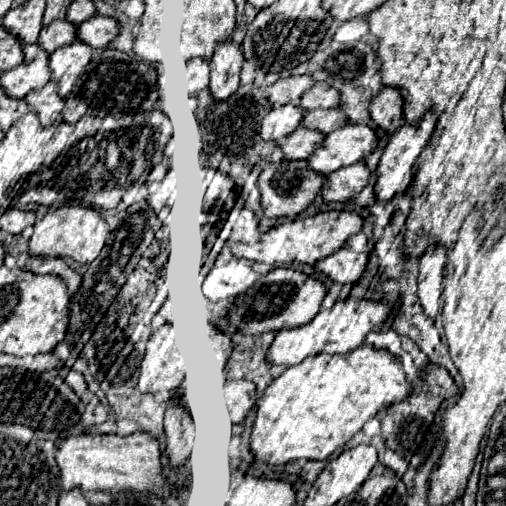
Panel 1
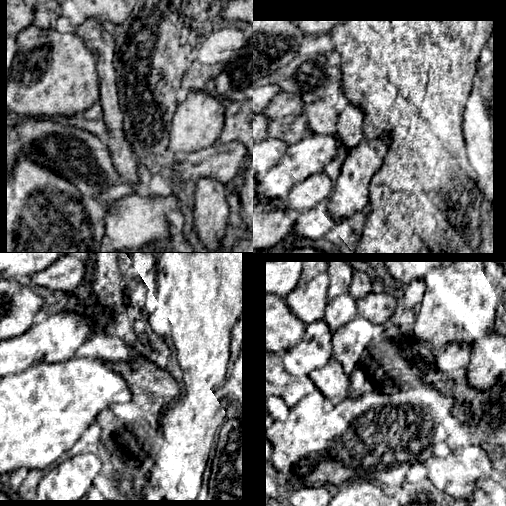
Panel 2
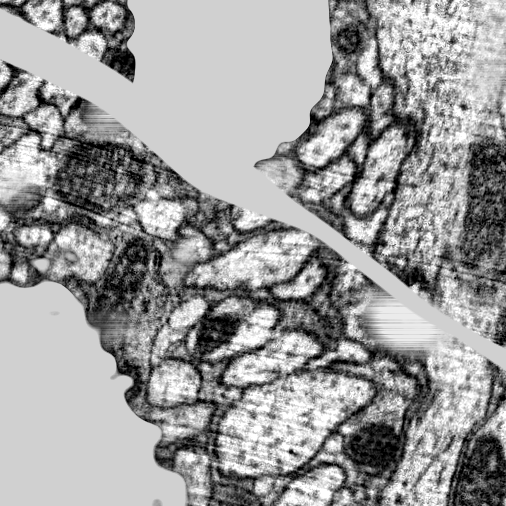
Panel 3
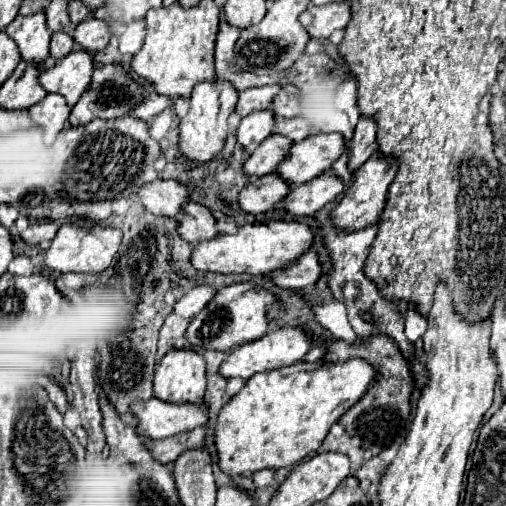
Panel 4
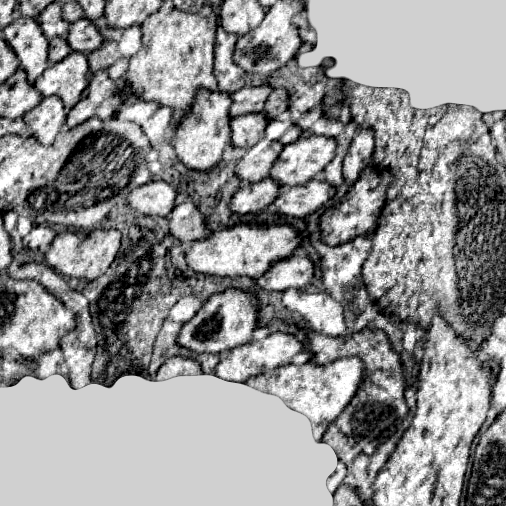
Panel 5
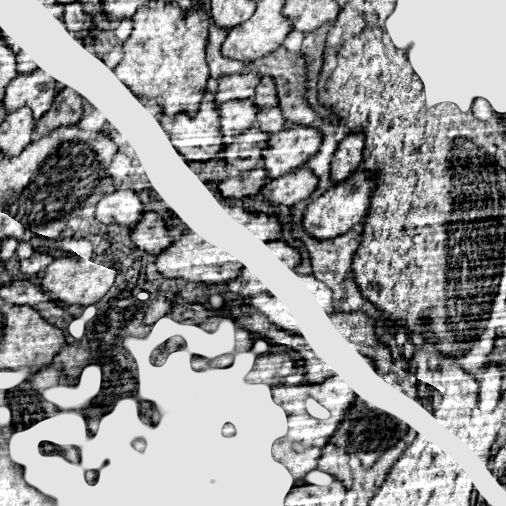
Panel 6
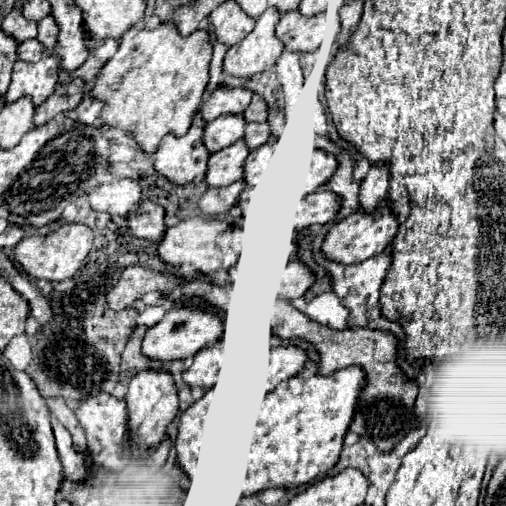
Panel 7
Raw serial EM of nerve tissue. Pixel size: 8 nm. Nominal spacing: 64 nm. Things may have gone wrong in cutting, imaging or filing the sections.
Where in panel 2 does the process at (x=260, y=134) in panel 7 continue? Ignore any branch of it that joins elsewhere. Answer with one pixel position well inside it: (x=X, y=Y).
(x=292, y=130)

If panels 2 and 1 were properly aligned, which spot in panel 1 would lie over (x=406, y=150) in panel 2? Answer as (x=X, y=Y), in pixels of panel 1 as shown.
(x=447, y=141)

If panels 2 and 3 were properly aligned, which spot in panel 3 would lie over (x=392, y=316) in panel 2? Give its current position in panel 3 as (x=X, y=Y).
(x=129, y=25)

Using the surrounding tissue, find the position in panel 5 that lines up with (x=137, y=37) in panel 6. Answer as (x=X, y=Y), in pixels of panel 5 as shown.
(x=142, y=52)

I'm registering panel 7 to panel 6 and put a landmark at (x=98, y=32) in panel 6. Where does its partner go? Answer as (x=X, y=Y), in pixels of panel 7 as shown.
(x=81, y=45)

